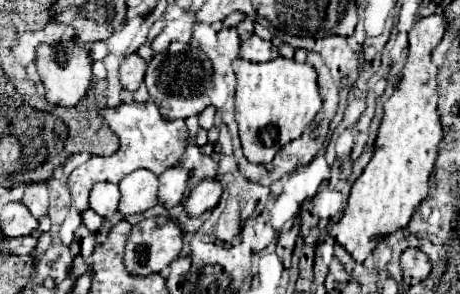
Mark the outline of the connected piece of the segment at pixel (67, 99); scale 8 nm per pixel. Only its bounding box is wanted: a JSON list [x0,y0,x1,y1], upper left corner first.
[37,41,91,107]

